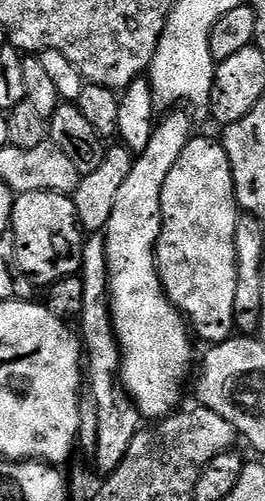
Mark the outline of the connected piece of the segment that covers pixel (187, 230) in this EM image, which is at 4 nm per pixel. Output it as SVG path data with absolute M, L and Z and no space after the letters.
M194 135L167 174L167 182L163 182L161 236L157 239L157 273L161 276L161 284L169 300L185 317L196 339L209 340L210 345L221 344L235 332L235 222L238 215L233 171L224 143L220 139L212 140L209 136Z

